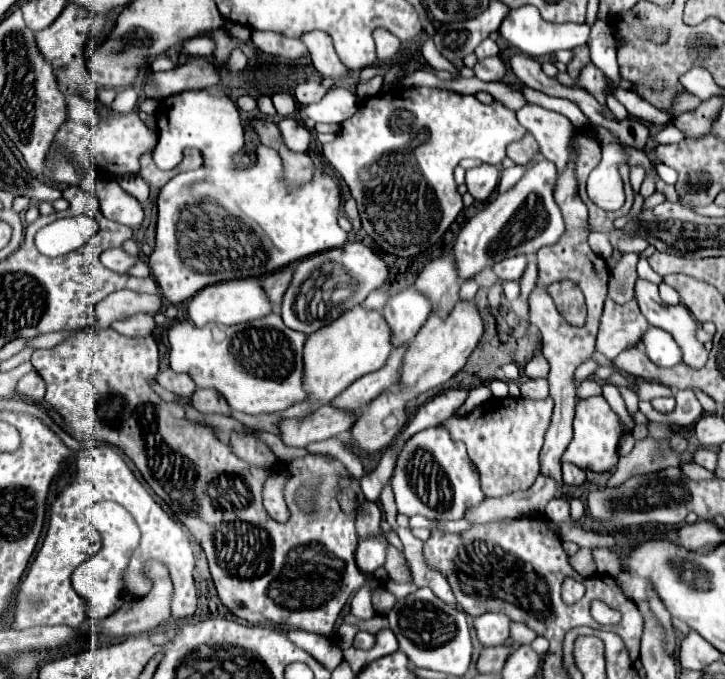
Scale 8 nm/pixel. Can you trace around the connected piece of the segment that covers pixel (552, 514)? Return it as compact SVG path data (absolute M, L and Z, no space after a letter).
M555 497L547 503L545 507L545 515L555 521L555 523L561 523L561 521L567 521L569 517L569 503L567 499L561 499L561 497Z

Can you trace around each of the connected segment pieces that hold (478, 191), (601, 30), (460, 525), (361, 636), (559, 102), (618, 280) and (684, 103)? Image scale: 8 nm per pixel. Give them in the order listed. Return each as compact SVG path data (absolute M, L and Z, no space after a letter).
M483 163L483 165L467 171L465 185L467 185L469 193L473 195L473 199L477 199L477 201L485 201L495 191L497 183L499 183L499 169L495 165Z
M595 21L591 27L591 37L589 37L589 47L591 47L591 61L601 69L605 75L609 75L613 81L619 81L619 67L617 67L617 57L615 57L615 41L611 39L613 33L607 27L605 21Z
M461 519L461 521L435 521L441 529L445 529L445 531L449 531L449 533L459 533L459 531L465 531L465 529L469 529L469 525L471 523L467 523L465 519Z
M359 631L359 633L355 635L353 647L357 647L357 649L371 649L373 645L375 645L375 635L365 633L365 631Z
M525 89L523 93L525 93L529 103L537 103L541 107L547 107L547 109L553 109L557 113L563 113L575 127L579 127L579 129L587 129L589 127L589 121L583 115L583 111L579 109L577 103L573 103L569 99L561 99L561 97L551 97L551 95L545 95L545 93L535 91L535 89Z
M625 253L621 263L617 265L617 271L611 273L609 279L609 297L617 303L627 303L633 299L633 283L637 279L637 253Z
M687 93L687 95L681 95L681 97L679 97L679 101L675 101L675 103L677 103L677 107L675 107L675 111L671 111L671 113L669 113L671 117L677 117L677 115L681 115L683 111L691 111L691 109L699 107L701 99L699 99L699 97L695 97L693 93Z

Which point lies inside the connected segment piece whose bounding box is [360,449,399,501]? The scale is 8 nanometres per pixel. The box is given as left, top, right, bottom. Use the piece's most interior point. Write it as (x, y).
(371, 485)

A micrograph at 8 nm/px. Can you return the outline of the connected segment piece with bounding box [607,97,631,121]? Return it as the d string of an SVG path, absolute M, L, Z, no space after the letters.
M607 97L607 107L609 107L609 111L613 113L613 117L619 119L619 121L625 121L625 119L631 117L629 111L627 111L627 109L617 101L617 99L613 99L613 97Z

